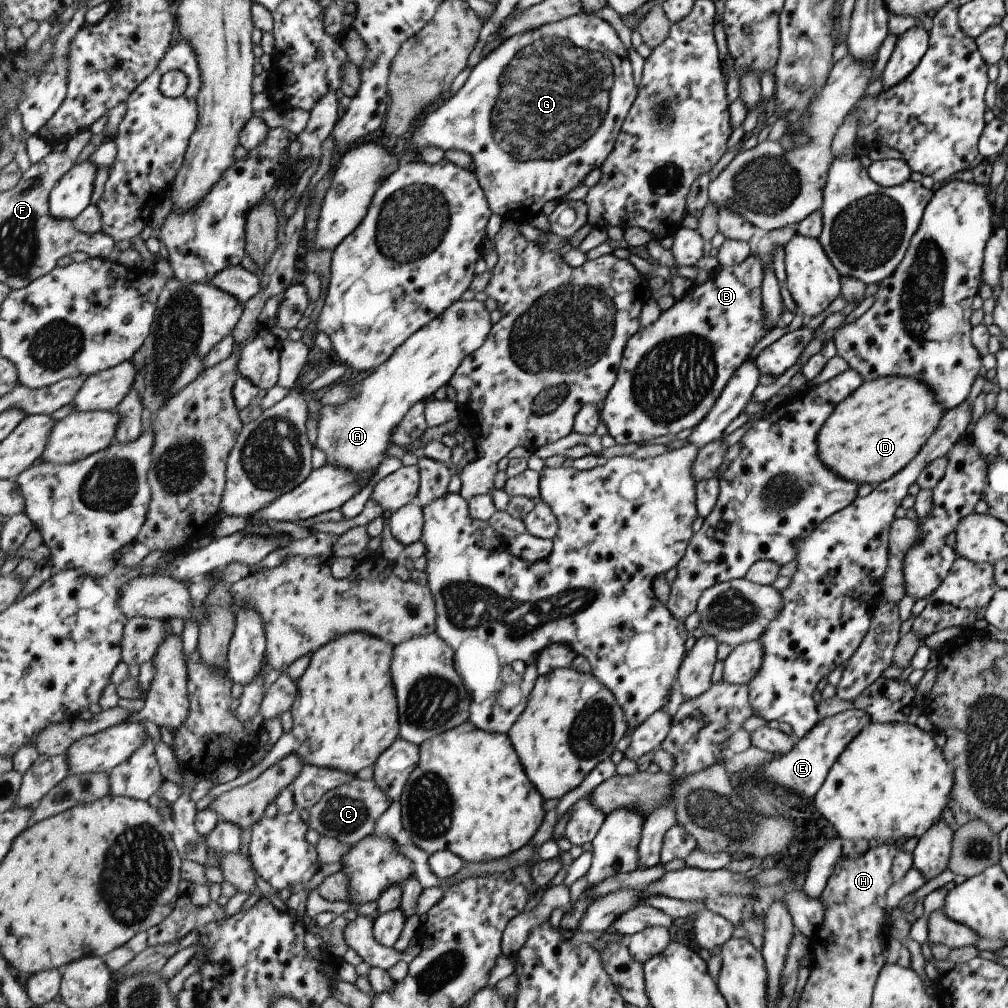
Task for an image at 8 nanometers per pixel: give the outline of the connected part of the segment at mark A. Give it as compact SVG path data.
M474 299L455 302L455 305L451 306L442 317L435 318L430 325L413 334L407 340L406 345L399 346L394 357L383 362L378 370L357 375L352 386L355 396L349 402L341 404L341 406L329 404L320 409L315 449L321 450L325 454L326 463L353 470L355 474L359 474L359 478L363 478L365 474L373 476L379 468L383 456L387 457L385 452L393 445L391 436L393 436L395 428L403 422L403 418L409 414L409 410L419 402L427 402L441 396L444 387L450 384L458 372L459 366L462 366L468 357L482 349L483 344L490 337L493 327L491 312L483 302Z

